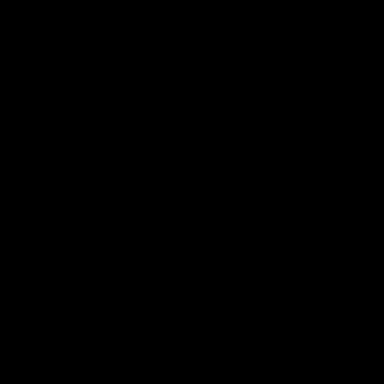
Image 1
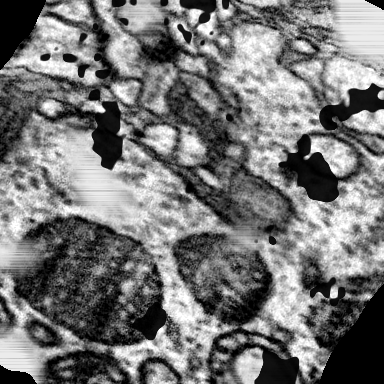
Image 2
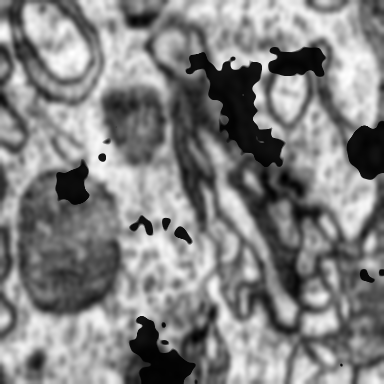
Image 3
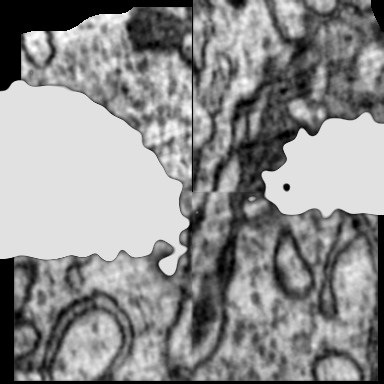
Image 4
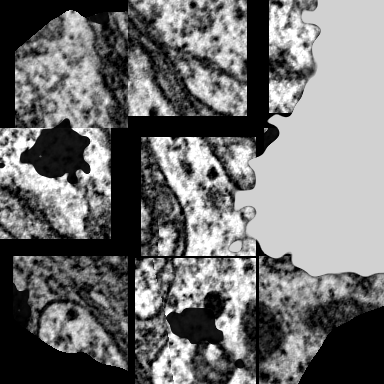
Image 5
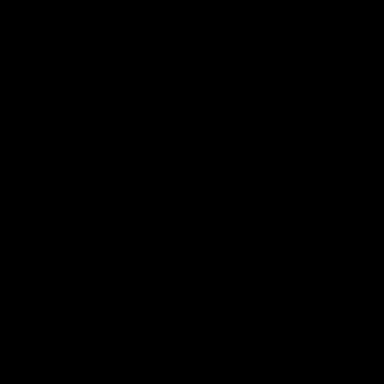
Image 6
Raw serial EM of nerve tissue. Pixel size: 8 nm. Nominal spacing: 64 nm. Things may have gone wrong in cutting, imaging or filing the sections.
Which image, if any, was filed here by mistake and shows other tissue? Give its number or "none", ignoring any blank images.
5

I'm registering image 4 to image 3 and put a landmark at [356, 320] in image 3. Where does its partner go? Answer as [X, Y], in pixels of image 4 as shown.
[340, 46]

